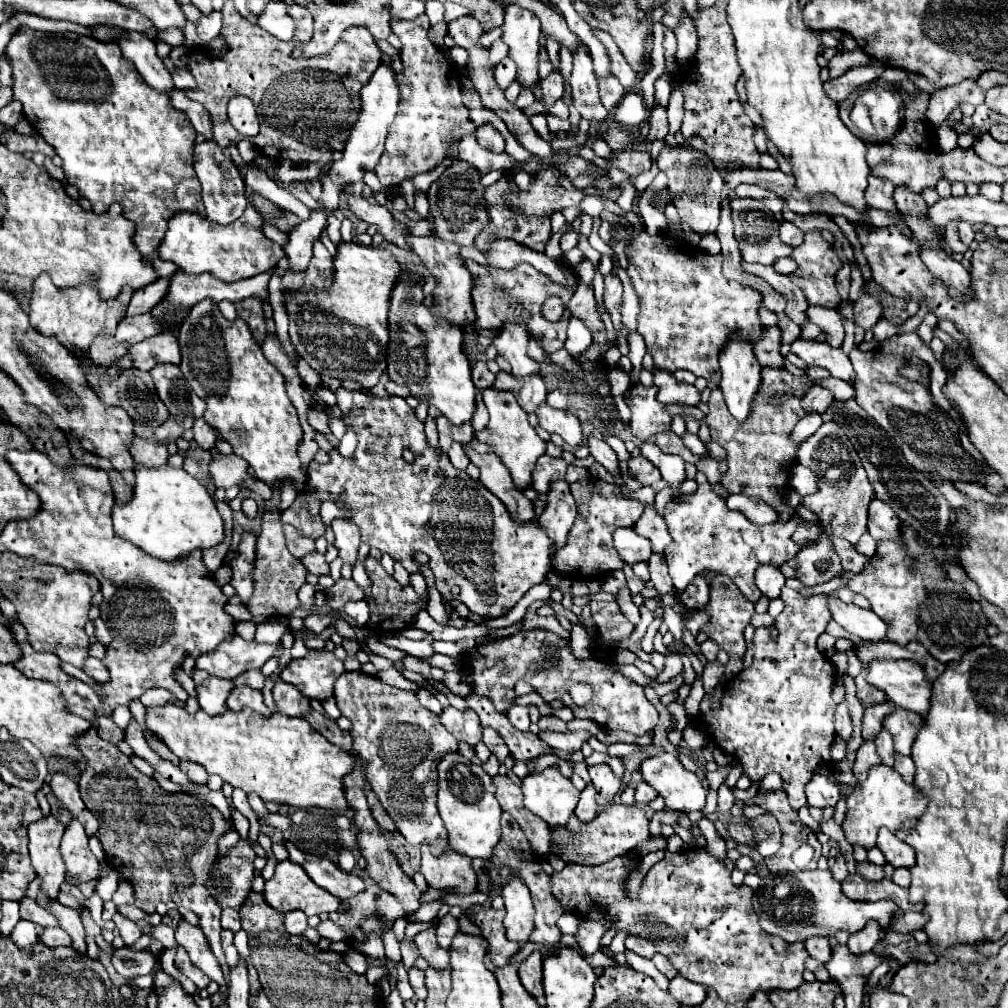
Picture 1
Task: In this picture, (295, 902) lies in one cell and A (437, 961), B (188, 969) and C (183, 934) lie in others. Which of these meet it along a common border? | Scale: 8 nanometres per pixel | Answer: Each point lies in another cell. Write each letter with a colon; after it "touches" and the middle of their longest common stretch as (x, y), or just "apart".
A: apart
B: apart
C: apart

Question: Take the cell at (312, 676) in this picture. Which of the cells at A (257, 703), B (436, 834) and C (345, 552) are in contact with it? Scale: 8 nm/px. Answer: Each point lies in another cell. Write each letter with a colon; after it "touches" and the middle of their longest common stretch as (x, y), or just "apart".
A: apart
B: touches (335, 683)
C: apart

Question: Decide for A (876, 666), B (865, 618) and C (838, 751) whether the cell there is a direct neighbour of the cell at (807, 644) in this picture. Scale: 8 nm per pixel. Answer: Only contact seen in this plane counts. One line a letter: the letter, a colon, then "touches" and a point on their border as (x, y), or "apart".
A: apart
B: touches (828, 607)
C: touches (830, 748)

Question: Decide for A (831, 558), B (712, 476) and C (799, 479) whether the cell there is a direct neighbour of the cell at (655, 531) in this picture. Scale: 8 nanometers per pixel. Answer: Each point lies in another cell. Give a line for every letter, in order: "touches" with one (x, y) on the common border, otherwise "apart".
A: apart
B: apart
C: apart

